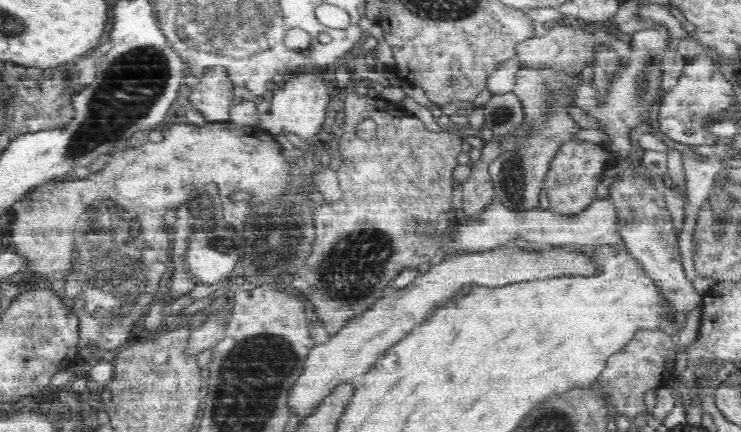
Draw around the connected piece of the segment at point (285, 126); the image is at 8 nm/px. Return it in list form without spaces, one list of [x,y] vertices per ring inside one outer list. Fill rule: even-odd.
[[[304,70],[296,75],[285,77],[281,85],[282,88],[276,94],[268,95],[270,108],[266,113],[259,114],[259,127],[264,129],[269,137],[290,132],[312,141],[326,119],[326,108],[330,100],[329,84],[321,75]]]

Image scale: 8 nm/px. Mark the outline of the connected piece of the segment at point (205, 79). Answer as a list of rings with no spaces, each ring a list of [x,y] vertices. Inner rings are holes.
[[[224,67],[208,68],[189,94],[189,101],[208,123],[228,121],[234,88]]]

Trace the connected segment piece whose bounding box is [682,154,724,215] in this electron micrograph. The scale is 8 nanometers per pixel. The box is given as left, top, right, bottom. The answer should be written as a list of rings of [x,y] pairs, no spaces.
[[[683,156],[683,168],[685,172],[686,209],[685,214],[692,215],[704,204],[709,192],[714,185],[714,177],[724,171],[720,160],[704,159],[696,161],[692,156]]]

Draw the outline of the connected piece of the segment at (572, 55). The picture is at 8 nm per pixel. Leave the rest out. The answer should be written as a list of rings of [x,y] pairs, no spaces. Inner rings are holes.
[[[554,26],[552,30],[540,38],[535,36],[520,42],[516,49],[516,60],[519,66],[528,66],[533,69],[565,69],[566,71],[590,70],[589,65],[594,60],[596,46],[612,46],[618,40],[618,34],[612,34],[614,26],[608,32],[600,30],[596,34],[584,32],[580,26]]]

